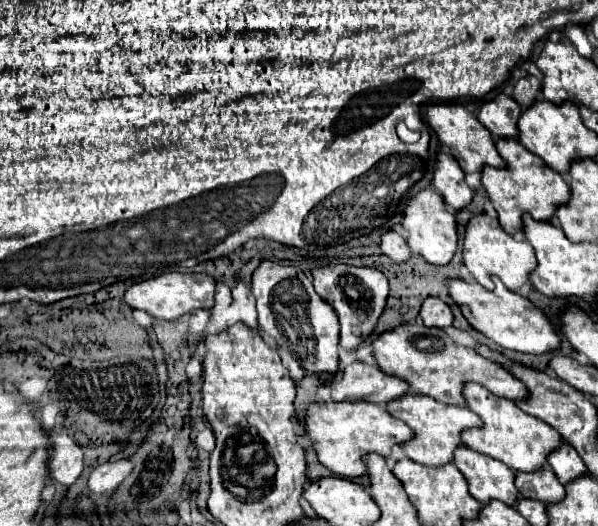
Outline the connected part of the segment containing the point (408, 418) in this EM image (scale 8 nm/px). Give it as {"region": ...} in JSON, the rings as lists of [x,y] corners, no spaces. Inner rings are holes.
{"region":[[[405,394],[405,398],[397,398],[385,406],[395,418],[403,420],[407,426],[415,430],[415,438],[411,442],[405,442],[401,450],[417,464],[423,466],[445,466],[453,462],[453,454],[459,446],[463,446],[461,434],[469,428],[481,428],[481,418],[471,412],[465,406],[445,406],[433,398],[423,398],[423,396],[413,396]]]}

